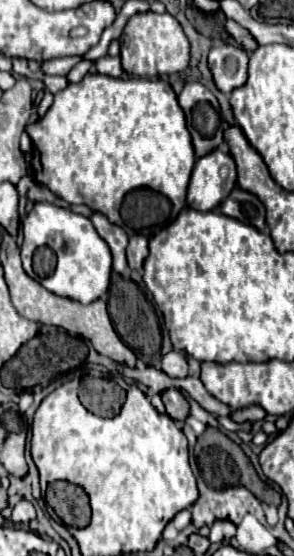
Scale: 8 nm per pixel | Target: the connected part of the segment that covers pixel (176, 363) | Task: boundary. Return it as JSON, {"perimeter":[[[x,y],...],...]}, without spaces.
{"perimeter":[[[170,351],[162,357],[162,371],[168,377],[186,377],[188,375],[188,361],[182,353],[178,351]]]}

